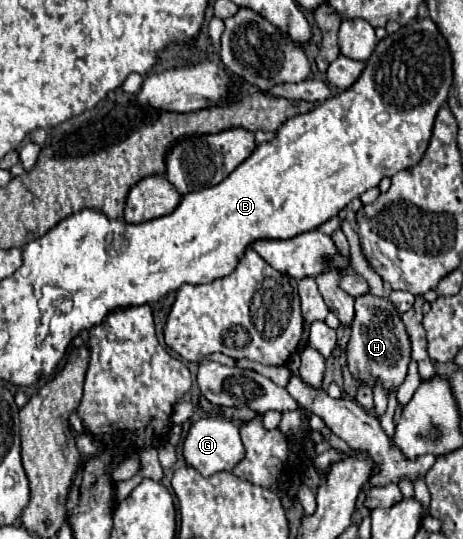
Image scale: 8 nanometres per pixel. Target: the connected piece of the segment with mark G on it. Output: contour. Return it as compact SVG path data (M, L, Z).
M216 416L202 418L192 424L184 438L184 458L202 476L212 476L218 472L232 472L232 468L246 456L246 448L240 438L240 430L230 422Z

